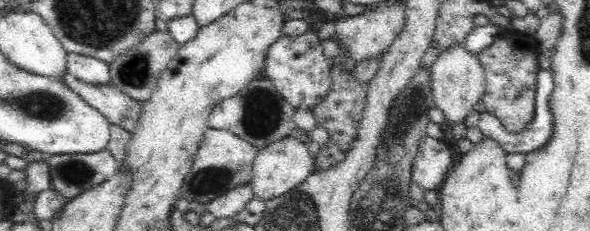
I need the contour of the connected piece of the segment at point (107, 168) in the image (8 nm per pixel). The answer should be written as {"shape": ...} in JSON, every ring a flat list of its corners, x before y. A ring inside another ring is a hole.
{"shape":[[107,148,95,154,47,154,45,162,51,175,50,187,67,200,111,180,121,167]]}

